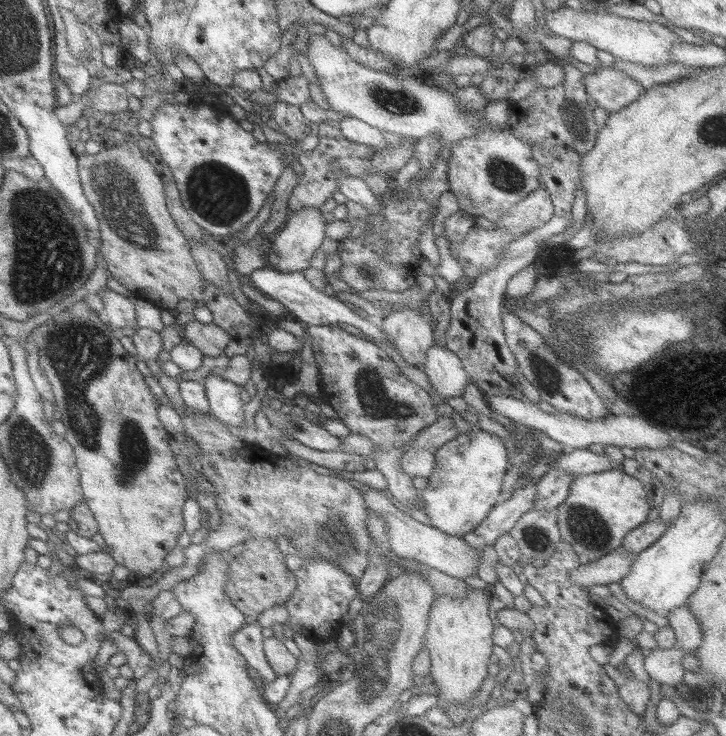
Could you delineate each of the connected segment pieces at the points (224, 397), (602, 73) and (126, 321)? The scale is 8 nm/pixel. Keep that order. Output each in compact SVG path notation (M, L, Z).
M215 372L209 373L202 385L208 402L208 414L228 430L242 428L245 418L240 397L241 386L223 380Z
M611 67L597 68L589 75L582 74L582 85L589 98L593 98L599 108L609 113L621 110L645 91L632 78Z
M106 287L97 292L102 300L101 318L113 329L136 328L134 304L129 297L116 294Z

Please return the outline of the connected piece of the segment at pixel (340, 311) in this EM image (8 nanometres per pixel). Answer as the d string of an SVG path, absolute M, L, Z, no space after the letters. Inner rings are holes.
M261 268L251 272L251 275L245 278L251 288L255 288L261 294L276 300L286 310L289 318L299 322L305 329L309 325L336 325L339 322L354 326L374 341L379 341L391 347L389 341L383 337L380 329L371 324L367 319L361 319L356 313L353 313L346 305L334 297L327 296L319 292L310 285L303 277L302 272L275 272L275 270Z

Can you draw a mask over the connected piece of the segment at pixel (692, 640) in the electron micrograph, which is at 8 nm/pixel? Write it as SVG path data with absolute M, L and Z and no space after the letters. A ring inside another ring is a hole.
M682 604L666 613L665 617L674 632L674 647L685 653L693 653L701 642L701 631L689 607Z

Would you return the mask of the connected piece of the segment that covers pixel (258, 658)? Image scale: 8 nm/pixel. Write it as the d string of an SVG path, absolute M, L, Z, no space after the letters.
M257 622L243 625L231 635L231 646L245 659L249 668L256 670L261 677L261 684L272 682L276 676L265 660L262 651L261 628Z

